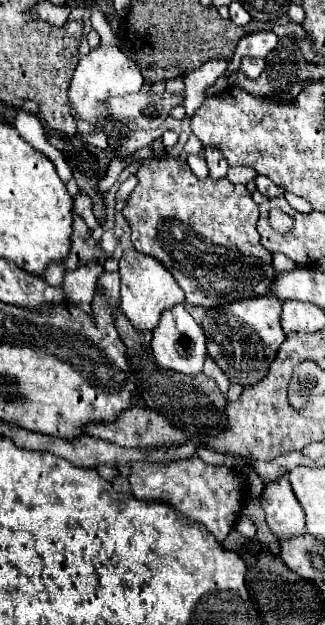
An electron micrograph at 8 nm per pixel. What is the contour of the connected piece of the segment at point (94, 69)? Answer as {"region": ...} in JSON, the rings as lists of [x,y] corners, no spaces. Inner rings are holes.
{"region":[[[116,36],[102,38],[102,46],[82,56],[74,68],[70,82],[70,100],[84,118],[96,118],[102,112],[102,100],[110,96],[124,96],[132,90],[140,90],[144,82],[144,78],[140,76],[140,68],[126,54],[122,54],[114,42]]]}

